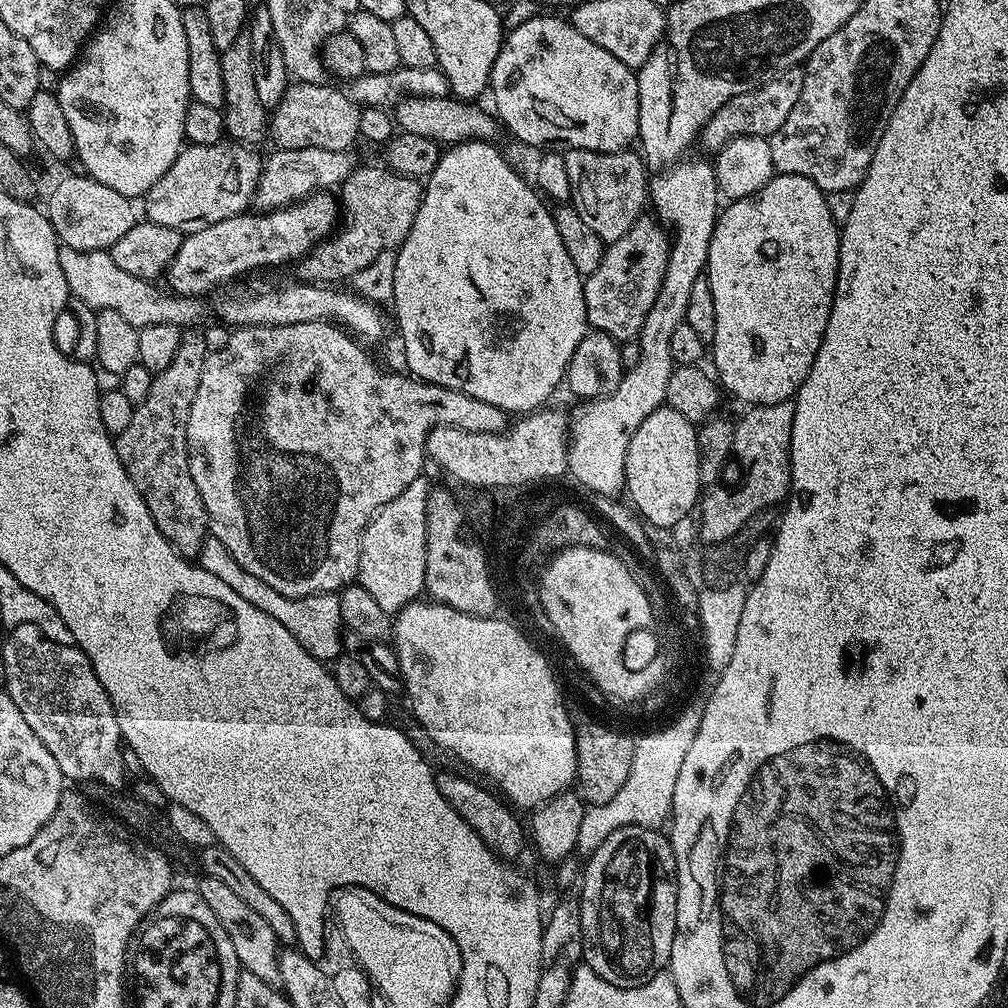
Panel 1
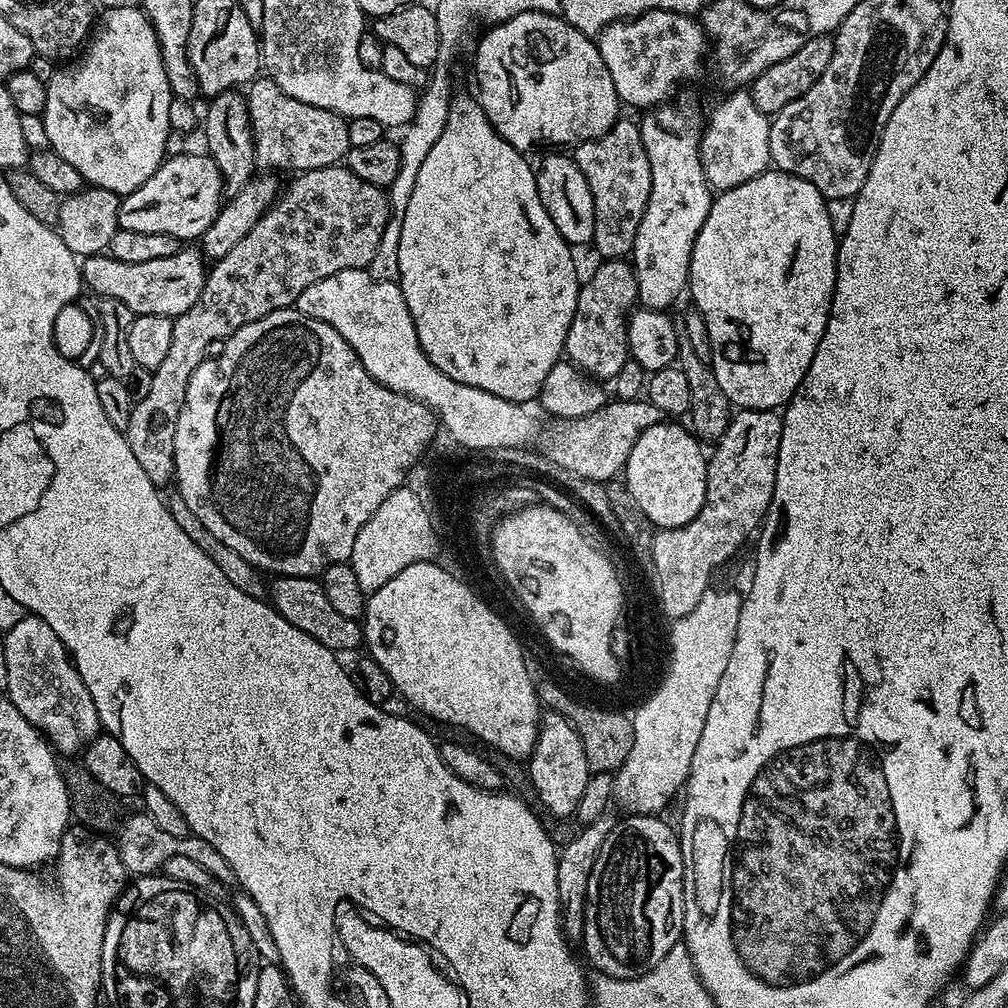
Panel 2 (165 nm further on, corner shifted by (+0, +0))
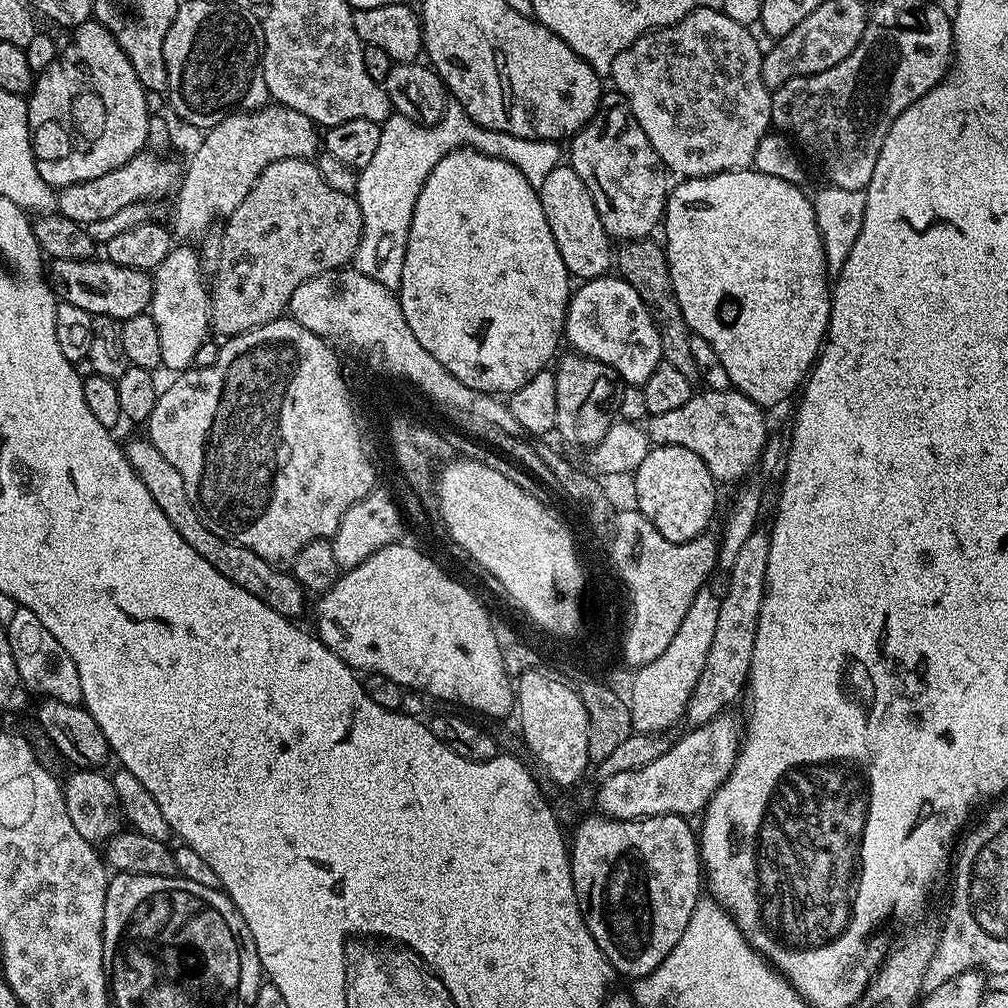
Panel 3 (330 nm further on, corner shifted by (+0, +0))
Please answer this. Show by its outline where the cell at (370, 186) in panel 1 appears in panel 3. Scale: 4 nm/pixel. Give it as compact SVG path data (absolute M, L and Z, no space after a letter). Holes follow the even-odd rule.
M286 158L266 166L266 170L258 174L250 194L242 198L242 206L234 209L224 224L222 263L210 284L211 331L220 335L217 337L227 338L281 319L288 312L294 290L298 290L302 282L353 263L361 234L362 210L355 195L331 188L311 159Z

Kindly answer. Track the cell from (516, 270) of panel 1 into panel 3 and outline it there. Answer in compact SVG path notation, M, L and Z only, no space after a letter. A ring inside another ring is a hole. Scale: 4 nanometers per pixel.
M455 148L446 154L446 158L442 158L442 162L438 162L438 166L434 166L434 170L430 170L430 178L426 178L418 194L418 202L414 202L414 218L410 222L406 258L402 262L398 299L402 314L406 314L406 322L410 322L410 330L414 330L414 338L418 338L418 342L422 342L422 346L426 346L426 350L430 350L430 354L434 354L434 358L438 358L438 362L442 362L442 366L446 366L446 370L458 378L458 382L470 386L475 392L511 394L526 386L534 374L545 371L557 355L556 347L562 344L564 319L570 299L568 283L570 277L566 262L562 262L558 242L554 242L554 234L550 234L550 222L546 222L546 214L542 211L537 185L526 182L516 166L502 158L480 152L477 148Z

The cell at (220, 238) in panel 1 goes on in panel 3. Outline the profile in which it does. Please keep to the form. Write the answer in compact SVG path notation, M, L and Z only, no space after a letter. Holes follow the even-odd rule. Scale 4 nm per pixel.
M106 258L52 260L50 283L58 290L63 303L79 306L91 316L109 316L121 322L147 312L148 303L152 301L152 276L149 273L118 266Z

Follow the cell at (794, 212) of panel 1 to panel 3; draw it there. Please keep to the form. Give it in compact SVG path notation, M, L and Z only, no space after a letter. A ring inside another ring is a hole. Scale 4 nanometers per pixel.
M745 170L743 172L719 172L713 176L694 176L684 178L679 181L680 185L673 187L668 194L668 207L664 210L664 218L662 221L662 233L664 232L663 250L668 259L668 269L670 270L670 282L672 283L672 293L676 296L678 306L682 310L682 318L686 318L688 328L697 336L701 336L706 342L710 342L710 346L714 346L714 354L718 354L722 366L726 366L726 374L730 374L730 382L735 391L746 394L746 398L750 398L754 403L759 404L761 408L771 409L771 404L780 404L783 400L788 400L797 395L798 389L807 380L809 372L812 371L812 365L816 363L828 334L828 319L830 318L830 306L832 305L832 293L830 291L830 273L828 271L828 263L824 257L824 247L822 246L822 238L818 230L818 222L816 221L816 211L812 205L810 196L807 196L799 187L799 183L783 180L782 178L774 178L770 174L762 174L755 170Z

